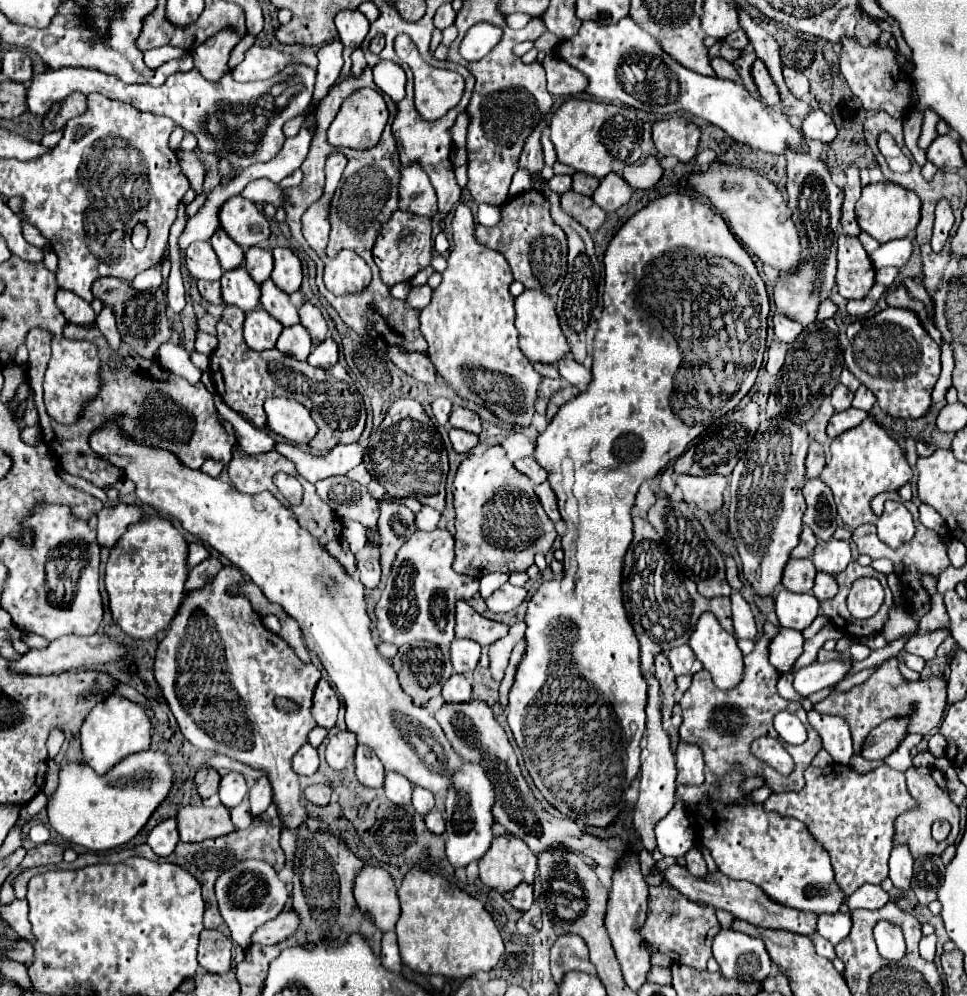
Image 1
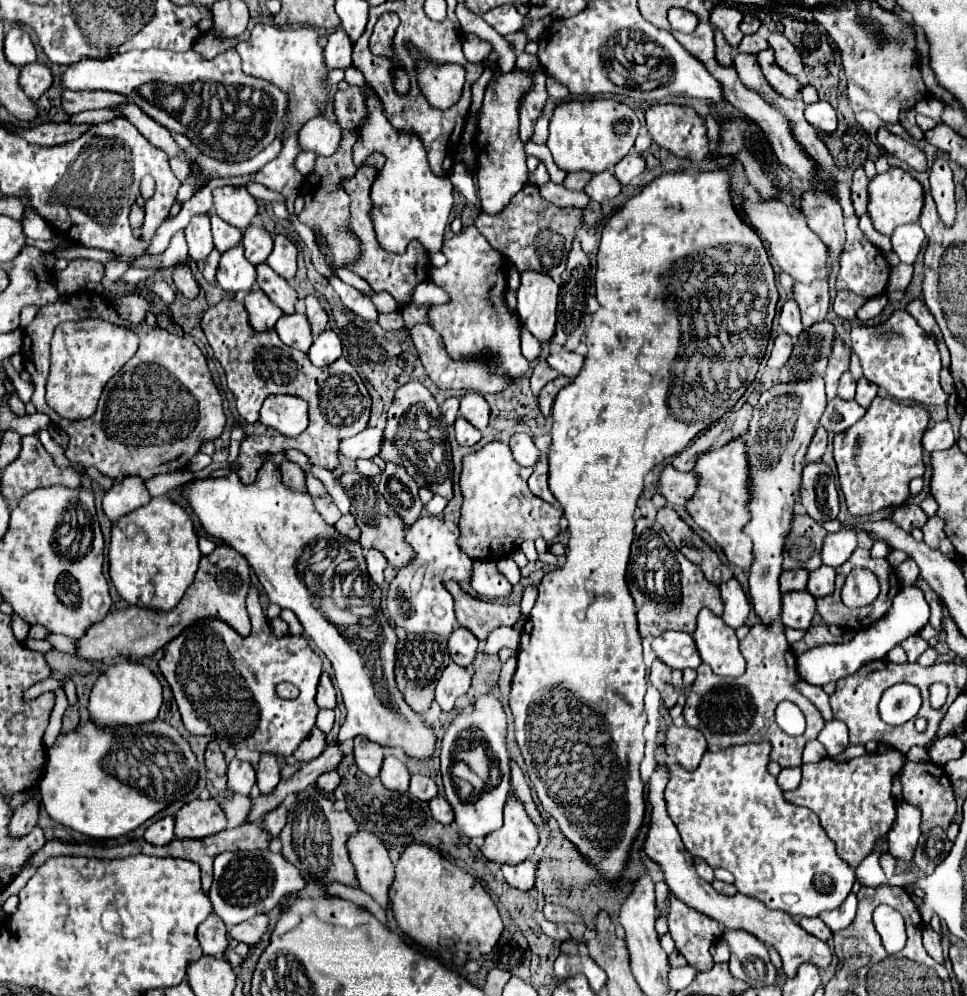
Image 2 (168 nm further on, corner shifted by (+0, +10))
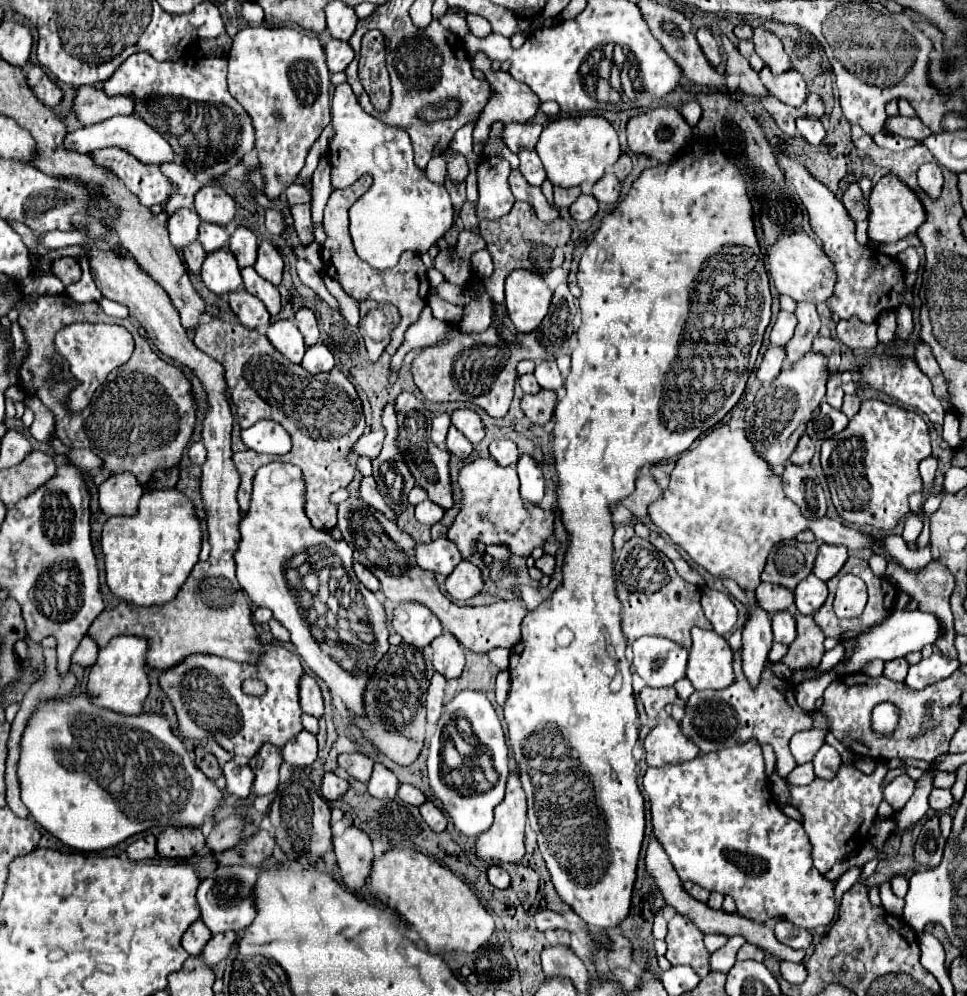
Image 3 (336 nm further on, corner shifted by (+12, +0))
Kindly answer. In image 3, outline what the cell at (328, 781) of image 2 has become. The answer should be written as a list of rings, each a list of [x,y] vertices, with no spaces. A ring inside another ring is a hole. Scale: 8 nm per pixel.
[[[327,772],[323,776],[323,784],[321,784],[321,792],[325,800],[337,800],[341,794],[345,794],[349,790],[349,780],[339,778],[333,772]]]

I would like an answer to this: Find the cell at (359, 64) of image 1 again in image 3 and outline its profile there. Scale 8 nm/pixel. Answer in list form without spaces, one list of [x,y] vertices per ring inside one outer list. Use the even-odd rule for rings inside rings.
[[[339,84],[335,88],[333,100],[331,100],[331,114],[333,114],[333,126],[335,126],[335,138],[329,146],[329,164],[331,164],[331,184],[335,188],[349,188],[353,182],[357,182],[363,174],[373,176],[373,186],[369,192],[365,192],[349,210],[351,220],[351,238],[355,244],[357,254],[373,268],[385,270],[399,262],[399,256],[407,250],[425,254],[439,238],[447,234],[447,230],[453,226],[453,204],[443,184],[435,184],[425,176],[425,170],[417,168],[413,162],[413,148],[411,138],[405,130],[397,126],[389,126],[371,114],[365,114],[361,110],[353,90],[349,84]]]

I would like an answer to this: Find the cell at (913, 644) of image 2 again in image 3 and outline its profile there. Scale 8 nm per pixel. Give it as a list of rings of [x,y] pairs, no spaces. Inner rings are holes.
[[[897,658],[897,660],[891,660],[885,664],[885,670],[883,670],[883,676],[889,678],[889,680],[895,680],[895,682],[903,682],[905,676],[907,676],[907,660],[905,658]]]

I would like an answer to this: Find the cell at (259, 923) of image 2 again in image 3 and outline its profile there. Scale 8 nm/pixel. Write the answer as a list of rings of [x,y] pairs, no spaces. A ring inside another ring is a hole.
[[[221,932],[221,934],[213,934],[211,936],[211,940],[203,946],[203,950],[201,950],[201,958],[209,964],[209,966],[213,966],[213,964],[217,964],[217,962],[221,962],[221,960],[225,960],[227,958],[227,954],[229,954],[229,948],[231,948],[231,944],[235,942],[235,932]]]

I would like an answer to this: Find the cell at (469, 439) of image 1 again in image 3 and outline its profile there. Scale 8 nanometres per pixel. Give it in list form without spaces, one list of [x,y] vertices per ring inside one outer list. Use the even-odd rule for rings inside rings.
[[[451,426],[451,428],[449,428],[449,434],[447,434],[447,450],[449,450],[453,456],[465,460],[465,458],[473,452],[473,444],[471,444],[455,426]]]

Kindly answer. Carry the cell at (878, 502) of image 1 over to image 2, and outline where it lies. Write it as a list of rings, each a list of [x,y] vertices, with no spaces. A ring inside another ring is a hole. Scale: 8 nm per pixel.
[[[903,504],[903,506],[897,506],[889,520],[893,520],[899,528],[905,528],[905,532],[911,534],[913,528],[923,528],[925,522],[927,522],[927,514],[917,506],[917,504]]]

